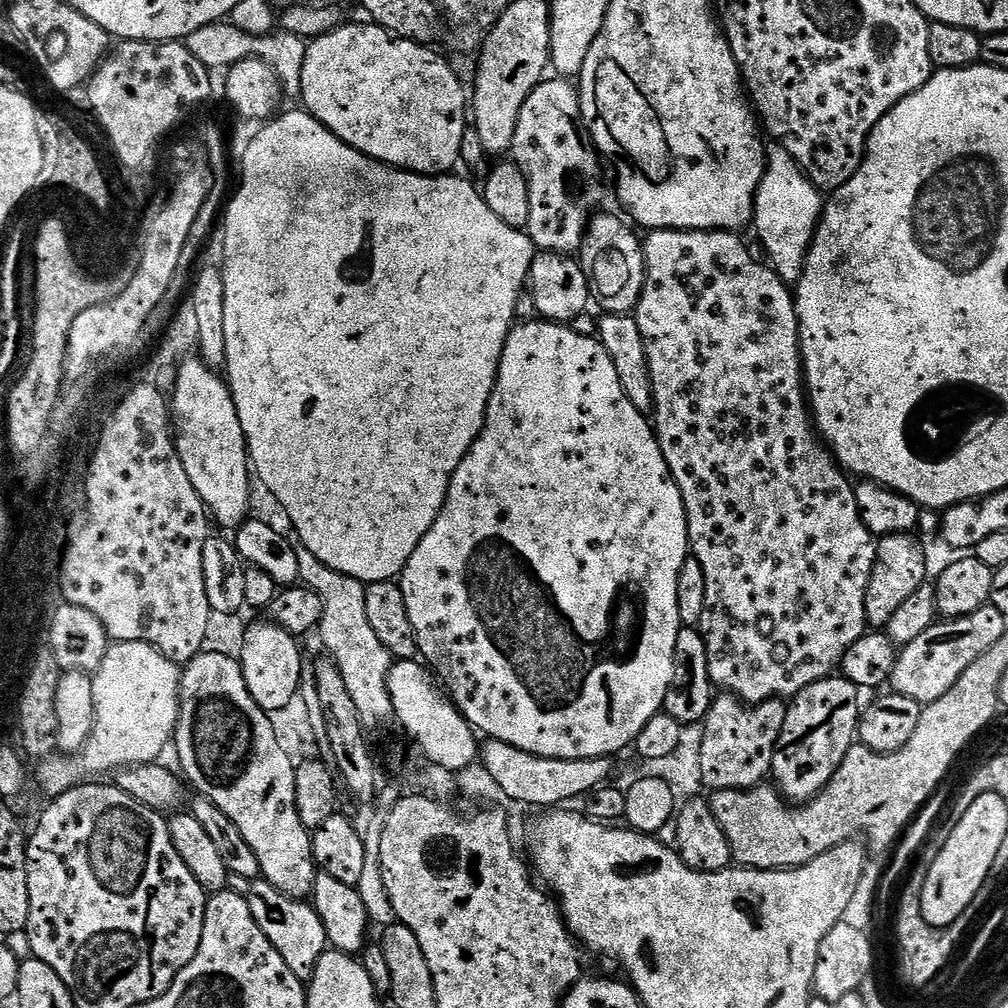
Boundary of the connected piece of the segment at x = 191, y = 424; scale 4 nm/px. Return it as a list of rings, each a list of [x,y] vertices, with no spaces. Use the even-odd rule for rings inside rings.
[[[193,354],[189,360],[179,361],[170,391],[170,419],[174,425],[176,449],[182,458],[182,466],[186,466],[186,474],[189,475],[190,482],[194,482],[194,490],[198,490],[198,498],[202,498],[211,519],[215,523],[217,520],[224,528],[235,530],[250,516],[249,500],[254,472],[250,467],[248,443],[242,422],[238,422],[238,410],[234,406],[232,390],[217,369],[208,367],[199,355]]]

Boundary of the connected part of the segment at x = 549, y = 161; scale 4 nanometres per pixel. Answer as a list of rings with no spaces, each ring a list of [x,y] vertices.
[[[555,79],[541,80],[540,85],[530,94],[530,98],[526,98],[526,106],[522,106],[518,114],[518,130],[514,130],[510,156],[522,170],[526,186],[530,190],[530,206],[526,210],[527,236],[540,252],[572,254],[583,244],[589,222],[597,209],[603,205],[600,203],[604,200],[604,172],[600,169],[600,153],[589,143],[582,131],[579,87],[571,79]]]

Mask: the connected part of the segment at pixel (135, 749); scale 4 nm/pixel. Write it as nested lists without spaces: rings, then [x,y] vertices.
[[[139,640],[137,642],[120,642],[115,645],[114,650],[109,651],[108,657],[102,658],[100,668],[92,676],[92,685],[94,686],[94,730],[90,734],[87,744],[82,749],[82,757],[84,756],[84,768],[88,772],[108,772],[111,768],[115,770],[123,770],[134,764],[150,764],[161,759],[160,756],[164,752],[164,747],[173,743],[176,735],[176,723],[180,717],[180,678],[182,668],[177,661],[171,656],[164,655],[155,645],[148,643],[147,640]]]

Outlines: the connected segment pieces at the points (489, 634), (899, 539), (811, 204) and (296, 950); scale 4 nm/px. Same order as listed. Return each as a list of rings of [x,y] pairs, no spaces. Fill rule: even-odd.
[[[535,318],[517,323],[508,333],[506,346],[502,350],[502,358],[498,366],[496,385],[490,394],[490,402],[484,415],[484,428],[480,432],[479,438],[470,446],[466,458],[462,458],[458,470],[454,470],[446,494],[446,502],[442,506],[434,526],[430,526],[430,530],[426,530],[422,542],[418,542],[418,550],[414,550],[414,554],[410,554],[403,572],[398,577],[398,583],[406,598],[406,610],[409,611],[410,622],[414,625],[416,646],[423,663],[434,669],[435,675],[442,681],[447,695],[452,697],[456,707],[460,709],[461,714],[467,718],[468,723],[476,729],[477,733],[494,740],[501,740],[510,746],[518,746],[518,750],[526,750],[530,754],[538,754],[546,758],[562,758],[563,760],[581,760],[598,756],[612,758],[615,757],[615,752],[620,752],[623,748],[631,749],[636,743],[638,734],[642,734],[642,726],[646,726],[646,722],[650,722],[650,718],[657,716],[663,709],[664,699],[674,678],[676,643],[682,627],[678,614],[678,574],[689,556],[688,519],[682,502],[682,494],[674,482],[672,471],[669,470],[660,444],[656,440],[656,433],[649,417],[638,411],[634,402],[630,402],[630,398],[626,396],[626,390],[622,390],[622,382],[618,378],[618,370],[614,370],[614,362],[610,358],[610,354],[602,347],[596,336],[578,334],[564,322],[549,322],[543,318]]]
[[[898,532],[876,540],[876,561],[866,586],[866,618],[876,630],[887,629],[890,618],[929,579],[928,556],[911,532]]]
[[[775,142],[767,145],[764,177],[756,191],[754,229],[768,251],[767,259],[771,267],[789,286],[799,284],[800,275],[804,272],[816,227],[820,225],[820,216],[824,213],[826,200],[820,195],[821,189],[812,183],[799,162],[782,145]]]
[[[263,878],[257,879],[251,888],[252,892],[247,893],[248,905],[262,934],[266,934],[266,938],[270,938],[274,950],[278,950],[278,954],[282,954],[282,960],[286,962],[286,966],[290,966],[290,970],[294,970],[294,974],[299,980],[305,982],[311,980],[314,970],[318,966],[318,958],[322,958],[322,954],[329,951],[330,948],[326,926],[322,922],[322,918],[316,913],[316,909],[311,903],[280,892]]]

